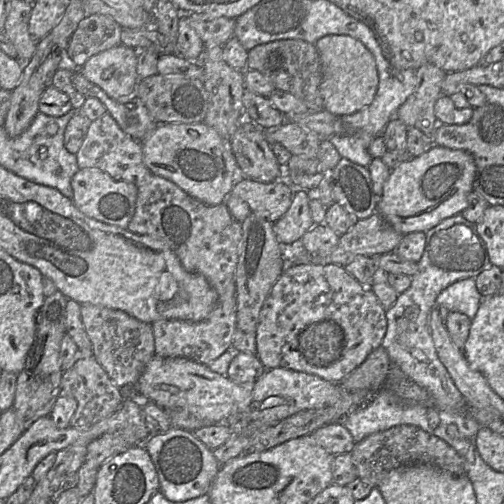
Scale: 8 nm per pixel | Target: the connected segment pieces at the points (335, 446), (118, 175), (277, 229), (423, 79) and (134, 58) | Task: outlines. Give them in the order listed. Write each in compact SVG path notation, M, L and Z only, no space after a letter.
M338 423L323 426L307 436L331 455L349 454L356 444L350 432Z
M108 112L90 123L76 157L79 169L98 168L117 181L133 183L137 187L152 175L144 164L141 142L124 133Z
M295 189L290 207L273 224L274 234L281 245L289 245L300 240L315 225L309 207L312 193Z
M424 64L416 69L415 90L398 108L395 117L407 127L417 128L425 135L432 136L439 124L434 106L443 95L441 86L446 74L433 64Z
M123 44L89 58L81 73L110 98L126 102L136 96L139 51Z

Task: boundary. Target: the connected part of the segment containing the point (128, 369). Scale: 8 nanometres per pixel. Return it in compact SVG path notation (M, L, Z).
M90 304L81 305L81 317L95 359L120 388L124 400L141 399L135 385L148 362L155 356L152 324L142 322L121 310Z

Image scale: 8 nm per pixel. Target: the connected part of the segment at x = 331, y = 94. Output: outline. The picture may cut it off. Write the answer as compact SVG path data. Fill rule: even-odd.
M328 35L314 44L321 62L322 81L319 87L324 110L336 115L350 115L368 106L378 88L378 70L372 53L349 35Z

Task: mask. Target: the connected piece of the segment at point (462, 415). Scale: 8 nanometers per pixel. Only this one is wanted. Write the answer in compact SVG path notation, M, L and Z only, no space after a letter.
M461 214L444 219L425 234L425 249L418 262L418 272L411 277L410 287L398 294L395 303L385 311L387 329L381 346L387 351L392 367L429 392L440 419L439 425L432 430L434 436L441 439L443 432L447 431L450 437L458 437L458 431L464 430L477 436L481 426L469 413L464 397L438 358L429 317L442 290L456 281L476 278L492 264L476 224L470 223Z

